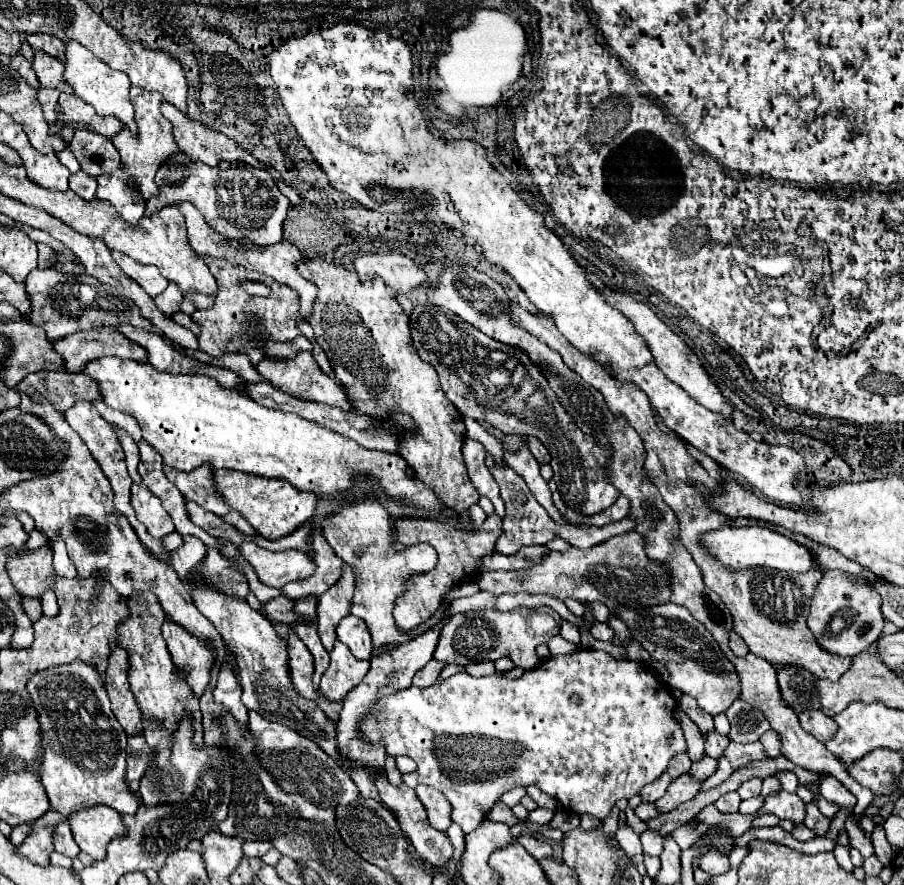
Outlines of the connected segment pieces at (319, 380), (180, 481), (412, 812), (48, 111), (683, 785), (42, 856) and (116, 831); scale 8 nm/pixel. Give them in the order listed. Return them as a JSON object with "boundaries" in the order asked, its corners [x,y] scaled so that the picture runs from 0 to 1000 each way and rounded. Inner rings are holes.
{"boundaries":[[[[333,399],[324,406],[315,406],[315,408],[302,408],[302,406],[289,406],[287,415],[284,415],[287,424],[291,428],[295,428],[304,440],[313,442],[313,444],[320,444],[329,451],[335,451],[335,453],[348,453],[348,455],[360,455],[360,458],[366,458],[366,460],[377,460],[382,464],[388,462],[388,455],[379,442],[379,437],[375,435],[375,431],[366,424],[360,424],[351,408],[346,406],[344,399]]],[[[180,528],[185,541],[202,557],[202,562],[207,566],[216,566],[220,568],[225,575],[238,580],[238,582],[249,582],[253,580],[253,573],[247,564],[247,559],[242,559],[238,555],[238,546],[236,546],[236,532],[233,528],[220,528],[216,532],[209,534],[200,534],[196,530],[189,528]]],[[[424,878],[424,880],[417,882],[417,892],[419,892],[421,905],[439,919],[441,932],[446,934],[446,941],[448,941],[448,944],[455,948],[455,953],[459,955],[461,964],[463,964],[468,971],[472,971],[475,975],[479,975],[481,980],[494,982],[494,977],[497,977],[497,973],[499,973],[499,968],[501,968],[501,955],[499,955],[494,941],[483,939],[483,937],[479,937],[479,934],[475,932],[472,916],[470,916],[468,907],[463,905],[463,901],[459,898],[459,894],[457,894],[455,889],[450,889],[450,887],[435,889],[435,887],[428,882],[428,878]]],[[[43,101],[41,103],[41,112],[43,112],[43,116],[48,121],[48,130],[52,132],[54,139],[63,137],[63,130],[61,130],[63,110],[65,110],[65,103],[61,103],[61,101]]],[[[753,876],[751,880],[747,880],[740,889],[738,889],[738,896],[725,907],[729,912],[731,919],[738,919],[742,914],[747,914],[749,910],[767,903],[775,892],[775,882],[771,880],[764,880],[764,876]]],[[[41,934],[23,957],[19,957],[21,966],[28,966],[32,973],[41,977],[54,977],[54,966],[61,962],[59,957],[61,934]]],[[[116,910],[81,919],[76,932],[87,959],[101,966],[105,973],[116,971],[121,950],[125,950],[132,944],[136,946],[140,939],[134,921]]]]}

